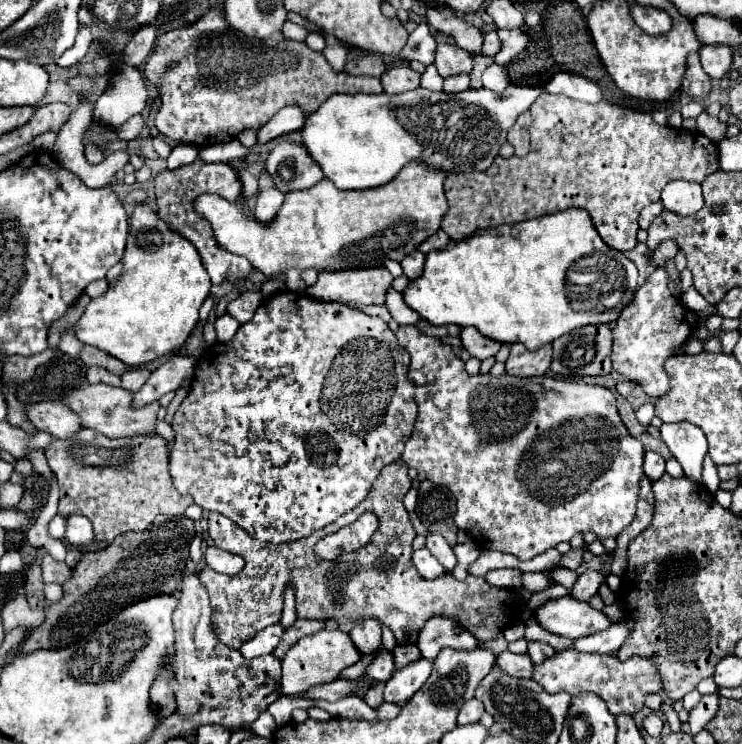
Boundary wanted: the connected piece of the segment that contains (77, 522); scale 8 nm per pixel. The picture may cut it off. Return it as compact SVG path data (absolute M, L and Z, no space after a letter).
M82 515L68 517L68 529L66 529L66 541L70 545L88 545L94 541L94 529L90 521Z

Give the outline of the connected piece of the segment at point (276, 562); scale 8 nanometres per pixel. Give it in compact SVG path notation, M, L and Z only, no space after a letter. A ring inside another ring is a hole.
M398 459L394 465L386 465L386 469L382 469L382 473L374 479L370 493L350 513L344 513L344 517L338 517L338 521L326 525L310 537L282 545L258 541L244 529L238 529L238 525L234 525L234 521L228 517L210 513L208 533L216 547L228 553L236 553L246 561L242 573L232 577L216 575L216 571L210 567L200 569L198 573L210 593L212 629L218 633L218 639L230 649L238 649L264 627L278 623L282 617L284 589L288 585L294 589L296 615L300 619L334 619L336 623L348 623L372 617L388 625L394 631L396 641L406 645L416 643L418 631L430 617L442 615L466 627L482 643L494 639L508 627L510 615L514 613L510 609L510 600L514 604L514 593L511 593L511 589L490 587L482 577L472 575L468 575L466 581L458 581L450 573L434 581L420 577L420 573L410 563L416 531L408 519L408 511L402 505L408 489L408 467L402 459ZM364 513L374 513L378 517L378 529L374 537L362 549L338 555L332 561L318 561L314 555L318 535L334 533L340 529L340 525L348 525Z

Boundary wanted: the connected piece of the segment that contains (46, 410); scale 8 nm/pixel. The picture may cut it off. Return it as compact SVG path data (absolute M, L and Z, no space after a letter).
M60 401L24 403L26 415L38 431L46 431L58 439L70 439L82 427L76 413Z

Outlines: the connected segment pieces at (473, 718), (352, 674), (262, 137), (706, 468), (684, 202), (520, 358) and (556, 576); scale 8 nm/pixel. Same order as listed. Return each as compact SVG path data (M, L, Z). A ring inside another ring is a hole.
M478 699L466 701L460 711L458 711L458 725L470 725L470 723L478 723L480 717L484 713L484 705Z
M376 651L374 653L370 653L370 655L362 655L362 659L356 663L356 665L352 665L352 667L348 667L348 669L344 669L342 673L340 673L340 677L342 679L358 679L358 677L362 677L364 675L364 671L366 671L366 667L372 663L372 659L376 657Z
M286 107L282 111L278 111L278 115L274 115L260 131L258 131L258 145L262 143L268 143L276 137L282 137L282 135L288 135L292 131L298 131L302 129L306 121L306 115L300 113L298 107Z
M710 455L704 459L704 465L702 465L702 483L710 489L710 493L718 491L720 479L718 479L718 473L716 473L716 465L710 461Z
M670 181L662 191L662 205L676 215L694 215L702 209L702 189L690 181Z
M514 343L506 361L506 373L518 377L546 375L552 361L552 345L542 345L538 351L528 351L524 345Z
M558 567L552 571L552 579L560 585L564 585L568 591L572 591L576 579L578 579L578 573L576 571L570 571L570 569L564 569L564 567Z

